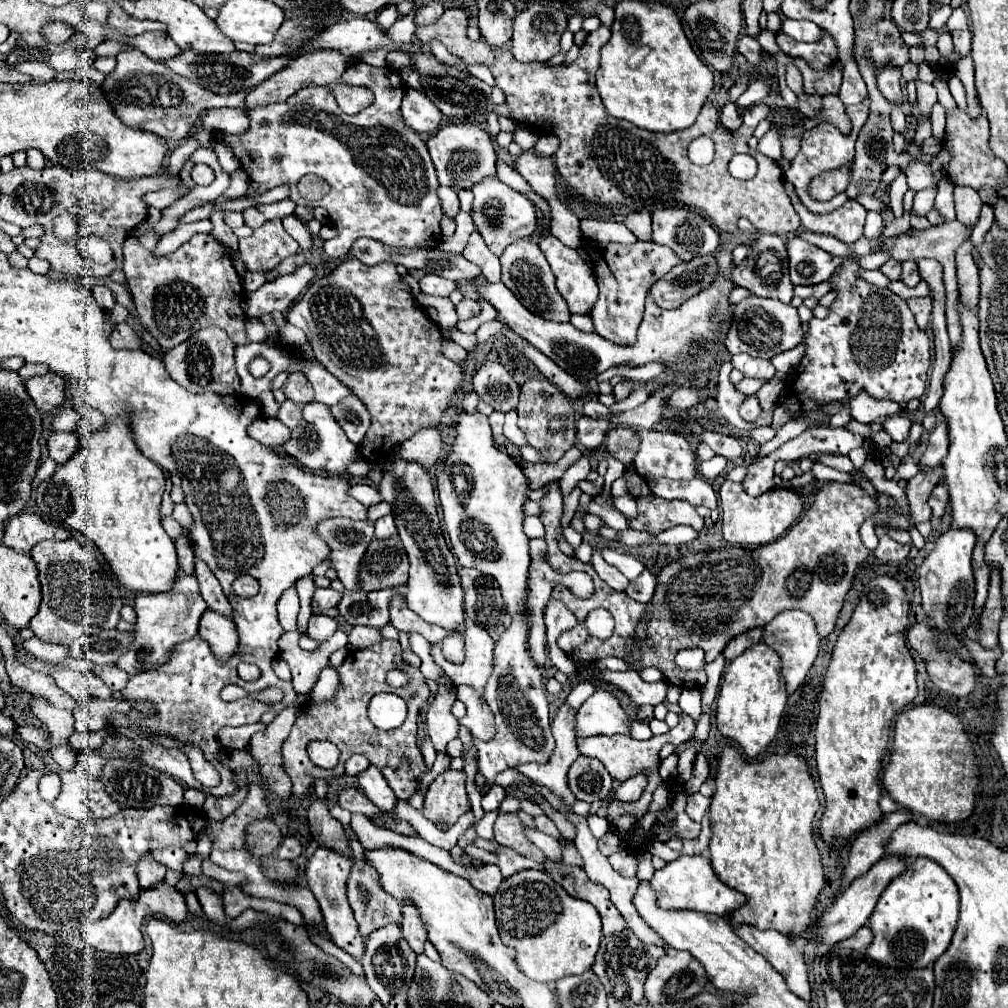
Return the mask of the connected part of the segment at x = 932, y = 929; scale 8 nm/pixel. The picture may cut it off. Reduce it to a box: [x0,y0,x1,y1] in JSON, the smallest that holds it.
[866,857,958,971]

